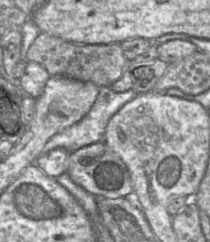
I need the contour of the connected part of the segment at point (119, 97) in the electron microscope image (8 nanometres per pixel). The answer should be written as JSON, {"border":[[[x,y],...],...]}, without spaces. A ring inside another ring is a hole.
{"border":[[[110,86],[100,87],[97,99],[88,114],[79,122],[52,136],[45,144],[42,153],[56,148],[63,148],[72,153],[102,141],[111,117],[137,95],[133,89],[115,92]]]}

